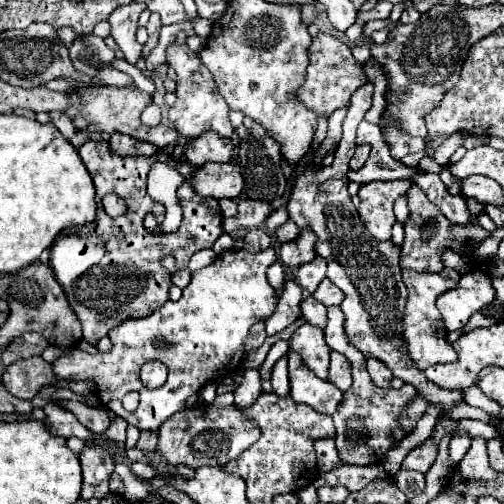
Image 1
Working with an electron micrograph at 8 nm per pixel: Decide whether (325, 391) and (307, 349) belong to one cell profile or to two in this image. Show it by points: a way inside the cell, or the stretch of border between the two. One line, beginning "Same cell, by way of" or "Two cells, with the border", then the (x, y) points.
Two cells, with the border (290, 351), (299, 354), (299, 356), (301, 356), (302, 358), (302, 361), (319, 378), (328, 379)

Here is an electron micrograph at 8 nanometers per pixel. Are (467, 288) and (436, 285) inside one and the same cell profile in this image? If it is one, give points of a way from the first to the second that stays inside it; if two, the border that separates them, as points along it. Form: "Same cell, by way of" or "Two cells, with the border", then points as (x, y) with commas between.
Two cells, with the border (448, 332), (442, 321), (442, 314), (438, 311), (436, 301), (441, 294), (457, 287), (461, 274)

